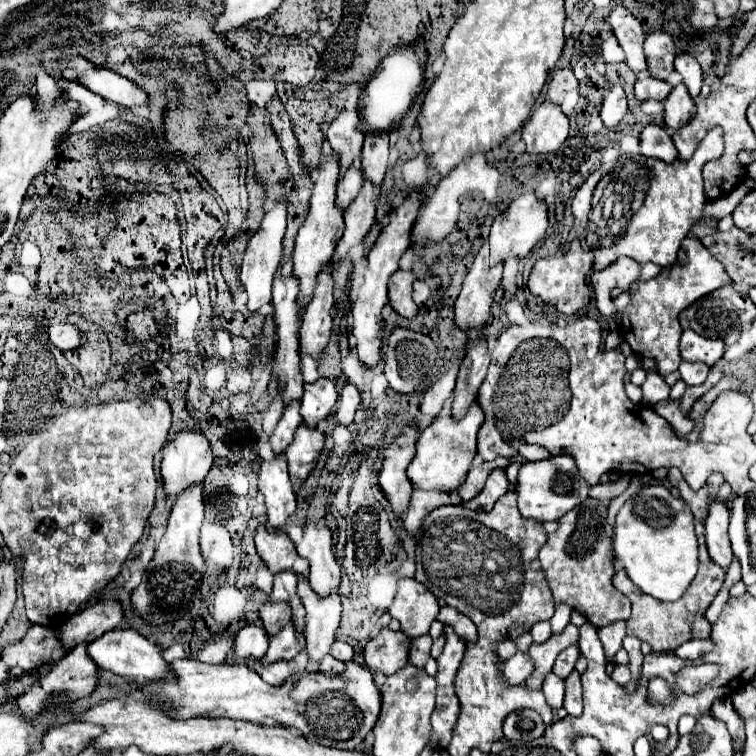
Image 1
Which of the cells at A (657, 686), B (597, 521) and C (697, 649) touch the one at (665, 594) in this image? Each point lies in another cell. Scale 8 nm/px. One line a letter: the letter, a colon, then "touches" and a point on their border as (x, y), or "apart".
A: apart
B: touches (611, 541)
C: apart

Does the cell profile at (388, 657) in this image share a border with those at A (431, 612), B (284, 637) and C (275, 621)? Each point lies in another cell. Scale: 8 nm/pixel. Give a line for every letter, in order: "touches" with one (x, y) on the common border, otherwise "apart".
A: touches (405, 635)
B: apart
C: apart

